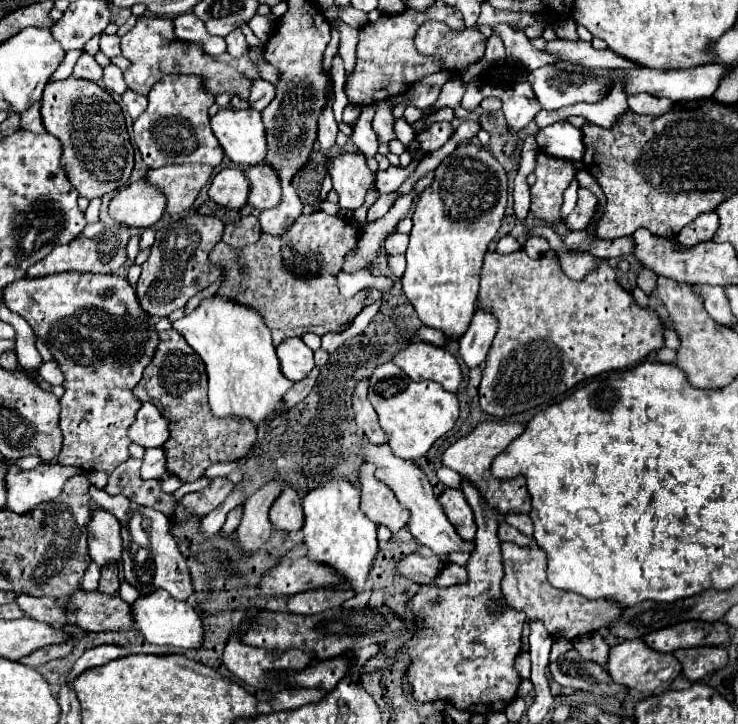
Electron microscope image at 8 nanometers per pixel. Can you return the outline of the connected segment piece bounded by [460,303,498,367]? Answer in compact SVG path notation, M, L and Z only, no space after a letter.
M478 303L476 313L472 317L472 325L460 339L460 355L468 367L476 367L486 359L486 353L492 345L496 329L498 329L496 317L484 311Z

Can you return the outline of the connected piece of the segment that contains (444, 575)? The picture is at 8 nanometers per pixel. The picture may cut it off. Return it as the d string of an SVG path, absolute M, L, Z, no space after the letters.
M448 563L442 569L442 573L436 577L438 587L452 587L452 585L458 585L458 583L464 583L464 581L468 581L466 567L460 567L460 565L454 565L454 563Z

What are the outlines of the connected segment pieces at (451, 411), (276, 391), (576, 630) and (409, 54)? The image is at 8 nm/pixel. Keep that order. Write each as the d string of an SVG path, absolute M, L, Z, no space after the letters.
M384 363L374 371L368 387L368 399L380 417L380 427L390 439L388 445L392 453L410 461L420 459L436 439L454 427L460 415L458 397L454 393L448 393L444 387L440 387L440 383L416 383L394 363Z
M222 295L204 299L192 313L174 321L172 327L180 331L186 343L202 357L208 373L208 399L212 413L224 417L246 417L252 423L266 421L274 409L282 407L284 393L292 387L280 373L280 361L272 335L260 313L246 309Z
M502 543L504 559L504 579L502 595L506 601L528 615L528 619L542 619L552 637L576 639L580 635L590 635L592 631L606 627L612 619L620 615L620 607L608 603L606 599L586 599L572 591L554 589L546 579L546 553L538 547L520 547L514 543Z
M438 1L434 7L430 7L424 13L406 9L404 13L398 13L398 15L382 15L376 23L366 23L360 29L358 63L356 63L354 73L346 81L346 95L348 95L350 103L356 103L356 105L378 103L382 99L398 95L400 91L408 89L412 83L420 81L422 77L440 71L440 61L436 61L436 57L424 57L424 55L416 53L416 47L414 47L416 31L428 19L446 21L452 29L464 27L460 11L452 9L444 1Z

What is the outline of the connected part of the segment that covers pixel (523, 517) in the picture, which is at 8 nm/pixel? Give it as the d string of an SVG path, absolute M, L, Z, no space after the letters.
M514 513L514 515L508 515L506 517L506 523L508 525L512 525L512 527L516 527L518 531L522 531L524 535L532 535L532 531L534 531L534 527L532 527L532 519L530 519L530 515L526 515L526 513Z

